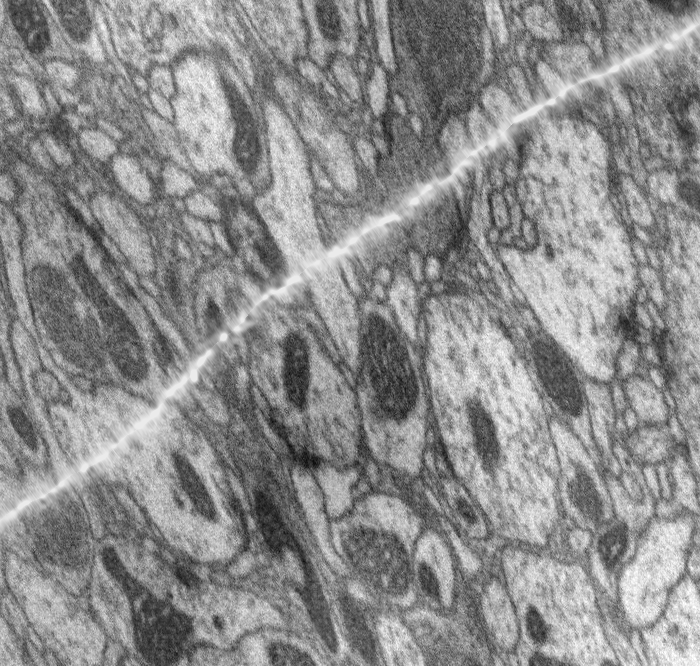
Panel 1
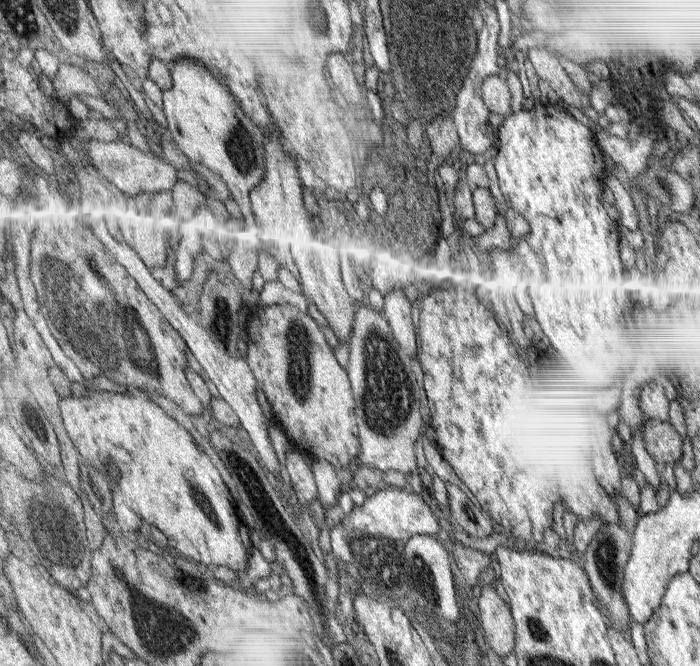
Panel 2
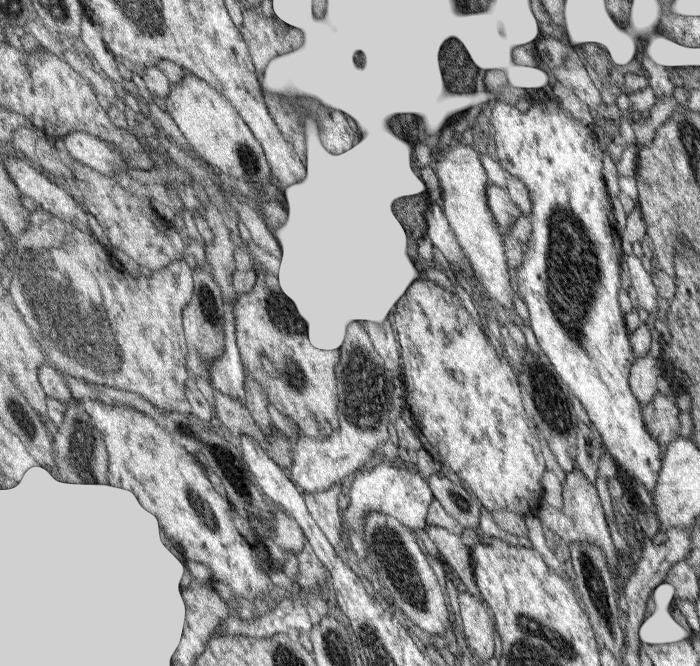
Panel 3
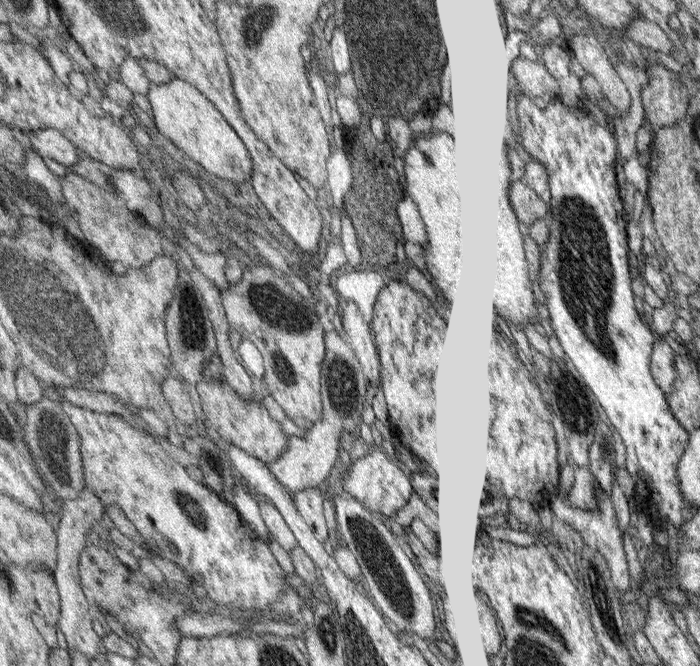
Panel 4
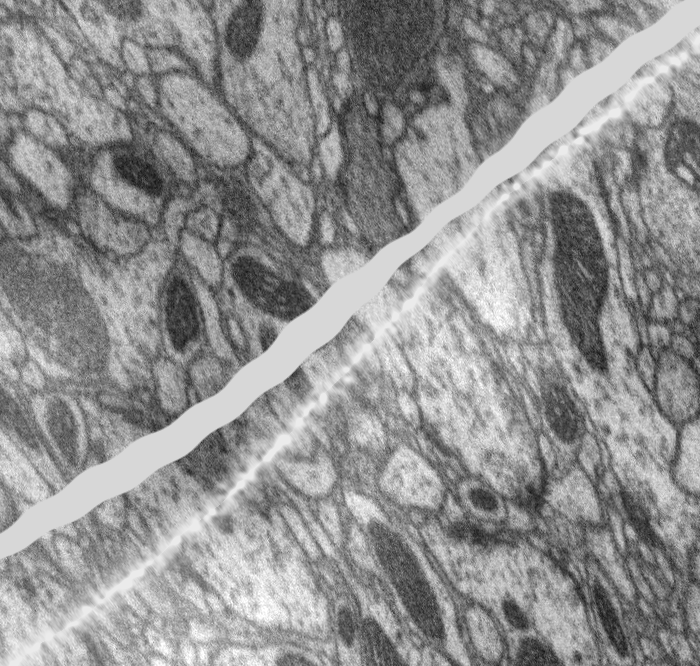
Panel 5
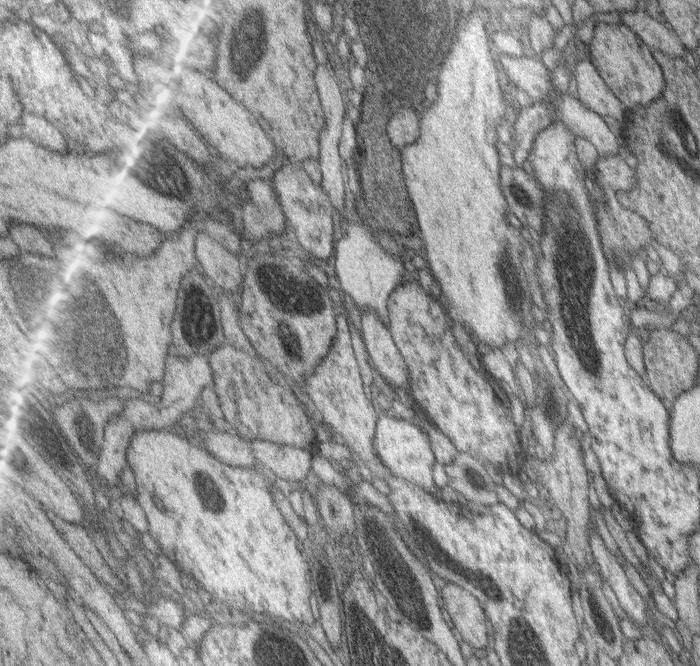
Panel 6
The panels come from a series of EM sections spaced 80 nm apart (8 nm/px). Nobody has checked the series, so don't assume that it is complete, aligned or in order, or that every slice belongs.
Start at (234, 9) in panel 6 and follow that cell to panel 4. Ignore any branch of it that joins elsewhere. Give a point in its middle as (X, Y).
(267, 52)

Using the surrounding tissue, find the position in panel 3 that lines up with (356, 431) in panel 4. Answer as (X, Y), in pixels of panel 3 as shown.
(372, 430)

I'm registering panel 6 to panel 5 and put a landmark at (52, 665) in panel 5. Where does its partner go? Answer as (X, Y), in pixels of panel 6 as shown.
(47, 658)

